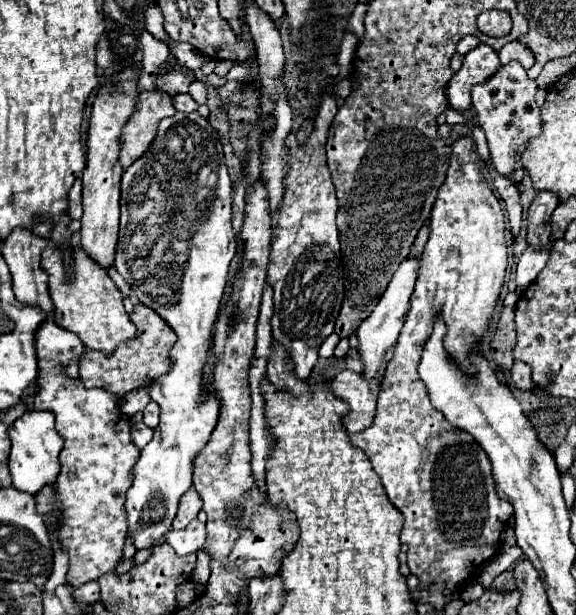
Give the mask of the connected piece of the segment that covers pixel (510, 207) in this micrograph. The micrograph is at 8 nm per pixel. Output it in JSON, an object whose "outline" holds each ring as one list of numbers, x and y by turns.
{"outline":[[492,177,493,186,498,191,501,199,506,204,506,211,508,211,508,223,510,223,510,231,514,235,514,239,518,239,520,227,522,227,522,205,520,205,520,192,516,185,514,185,508,178,505,178,504,185,496,187,494,177]]}

